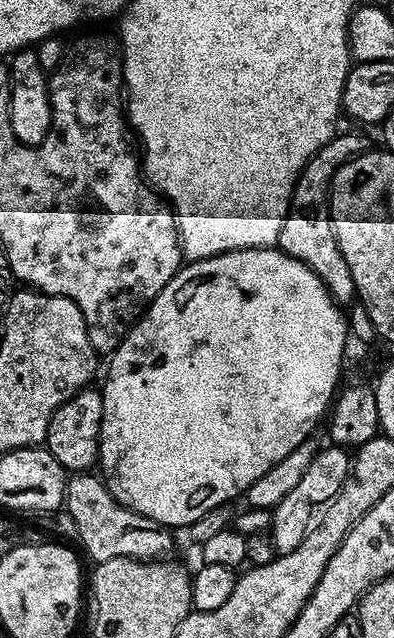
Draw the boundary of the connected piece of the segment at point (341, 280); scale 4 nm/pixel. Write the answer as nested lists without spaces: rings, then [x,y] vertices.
[[[335,132],[331,141],[324,143],[316,155],[308,159],[308,163],[300,171],[290,196],[290,209],[284,219],[284,227],[280,227],[277,248],[287,253],[292,259],[307,265],[324,283],[324,287],[339,306],[346,307],[355,300],[352,271],[348,271],[348,263],[344,263],[344,255],[336,243],[336,235],[330,218],[330,184],[336,171],[353,157],[367,152],[372,142],[362,133]]]

